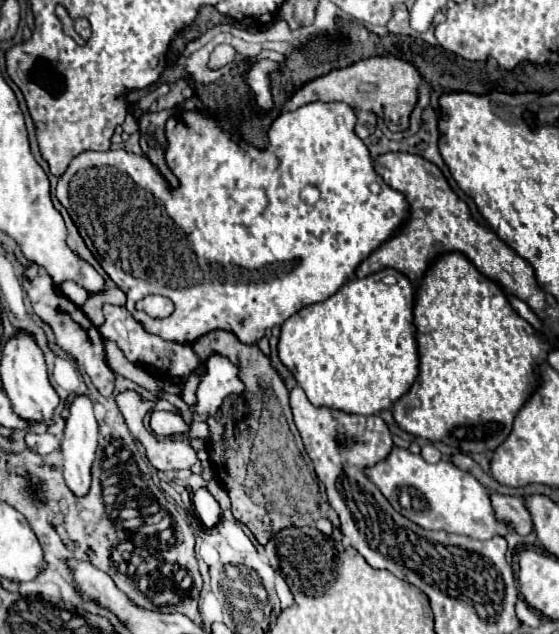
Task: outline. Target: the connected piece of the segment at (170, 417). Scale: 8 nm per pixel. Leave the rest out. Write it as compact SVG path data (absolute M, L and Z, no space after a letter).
M153 411L149 425L151 425L153 433L163 435L163 437L177 437L177 435L185 435L189 431L189 425L175 411Z

